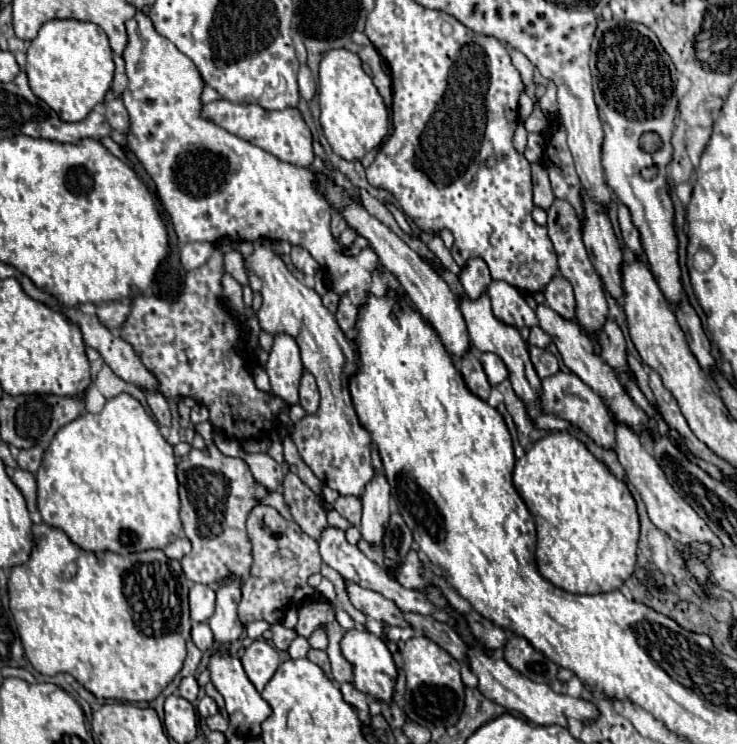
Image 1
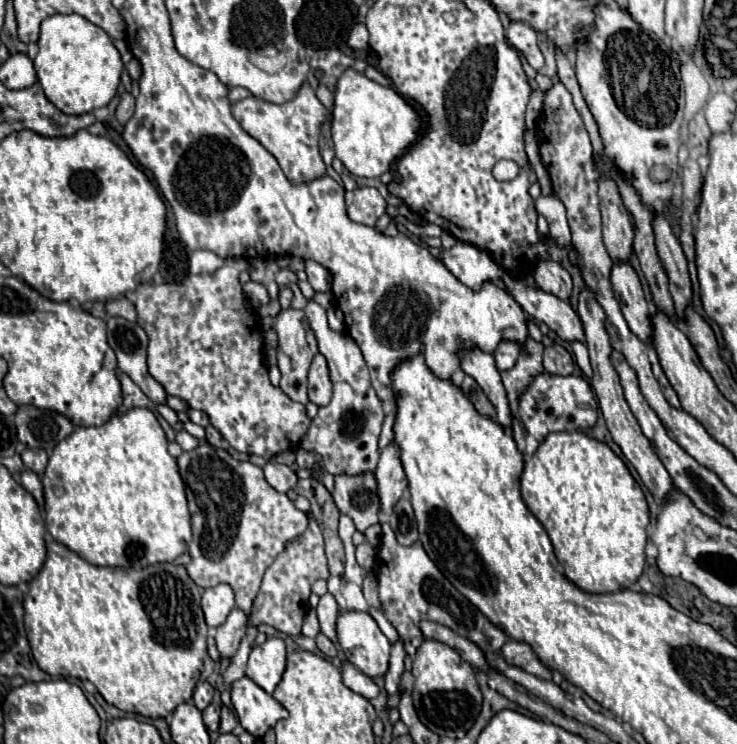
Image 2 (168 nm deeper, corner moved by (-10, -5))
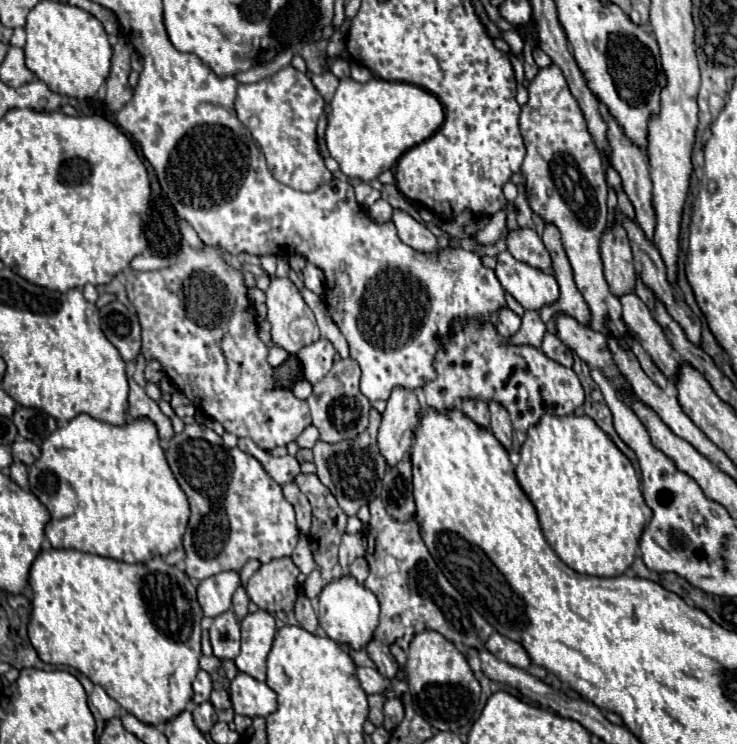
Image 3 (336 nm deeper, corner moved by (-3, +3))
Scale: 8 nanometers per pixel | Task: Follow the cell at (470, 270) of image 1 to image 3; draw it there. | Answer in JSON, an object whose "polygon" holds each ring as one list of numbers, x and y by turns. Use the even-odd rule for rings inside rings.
{"polygon":[[394,208,392,212,392,222,398,230,398,238,412,246,414,250,420,250,420,252,436,252,440,246,438,246,438,240,436,236,418,220,414,220,408,212,400,210,400,208]]}

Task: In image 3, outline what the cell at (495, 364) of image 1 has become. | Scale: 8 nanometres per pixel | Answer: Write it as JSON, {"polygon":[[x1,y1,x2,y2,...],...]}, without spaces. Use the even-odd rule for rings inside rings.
{"polygon":[[502,308,502,310,500,310,500,316,498,316,496,328,498,328,498,332,500,332,504,338,510,338,512,334,518,332,520,320,522,320,522,318,520,318,518,314,514,314,510,308]]}

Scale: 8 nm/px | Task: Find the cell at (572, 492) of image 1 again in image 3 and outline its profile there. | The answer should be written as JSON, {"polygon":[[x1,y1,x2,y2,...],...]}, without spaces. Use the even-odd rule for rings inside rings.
{"polygon":[[544,414,528,428,516,478,538,510,548,544,564,564,588,576,620,576,632,566,652,510,644,502,632,462,590,416]]}

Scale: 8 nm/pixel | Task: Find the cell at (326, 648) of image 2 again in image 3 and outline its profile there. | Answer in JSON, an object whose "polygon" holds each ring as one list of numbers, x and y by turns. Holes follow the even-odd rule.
{"polygon":[[300,590,298,596,296,596,296,604,294,604,294,616,298,620,298,624,302,628,306,628,308,632,312,634,318,634,318,618,316,618,316,612,312,608,312,602,310,598]]}

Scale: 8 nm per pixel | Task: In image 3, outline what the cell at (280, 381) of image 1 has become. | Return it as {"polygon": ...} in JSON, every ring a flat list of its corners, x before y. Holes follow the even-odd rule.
{"polygon":[[274,276,270,280,270,286,266,290,266,306,268,306,268,322,272,324,272,340,276,346,282,346,284,350,288,350,288,354,294,356,300,348,320,338,314,314,306,306,304,298,300,296,300,290,292,284,290,278]]}

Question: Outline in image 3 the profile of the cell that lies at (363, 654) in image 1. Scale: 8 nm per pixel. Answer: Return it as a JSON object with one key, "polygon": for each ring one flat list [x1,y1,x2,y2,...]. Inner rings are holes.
{"polygon":[[350,574,328,582,318,596,318,620,322,630,332,640,348,644,352,648,364,648,366,642,372,640,378,626,378,612,378,600,374,592,364,588,364,584,356,582,356,578]]}

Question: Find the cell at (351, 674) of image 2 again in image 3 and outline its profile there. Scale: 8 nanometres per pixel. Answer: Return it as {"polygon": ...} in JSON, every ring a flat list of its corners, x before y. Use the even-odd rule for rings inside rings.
{"polygon":[[358,668,356,676,362,684,362,688,366,690,366,694,378,694,384,692,388,688,388,678,384,678,376,668]]}

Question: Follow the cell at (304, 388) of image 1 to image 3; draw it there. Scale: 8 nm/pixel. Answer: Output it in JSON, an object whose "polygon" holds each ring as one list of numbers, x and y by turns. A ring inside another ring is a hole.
{"polygon":[[318,338,316,342,304,346,296,356,302,364,302,372,310,384,322,380,322,376,332,368,332,358,336,350,328,338]]}

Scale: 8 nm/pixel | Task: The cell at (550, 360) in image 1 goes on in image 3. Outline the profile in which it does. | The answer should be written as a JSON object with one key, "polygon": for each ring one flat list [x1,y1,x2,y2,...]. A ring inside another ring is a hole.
{"polygon":[[548,332,548,334,544,336,542,352,544,352,548,358,556,360,558,364,562,364,562,366,566,366,566,368,572,368,572,350,570,350,556,334,550,334,550,332]]}

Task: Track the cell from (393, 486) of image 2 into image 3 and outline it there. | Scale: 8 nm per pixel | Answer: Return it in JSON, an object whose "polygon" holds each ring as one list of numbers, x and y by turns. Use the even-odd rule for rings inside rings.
{"polygon":[[410,388,392,390,378,430,378,446,390,468,396,466,410,450,420,408,422,406]]}

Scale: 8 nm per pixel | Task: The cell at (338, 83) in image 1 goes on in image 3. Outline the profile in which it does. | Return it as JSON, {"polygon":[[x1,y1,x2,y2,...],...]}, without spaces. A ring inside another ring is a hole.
{"polygon":[[342,78,330,108,326,128,330,156,348,178,362,182,370,182,384,170,390,170,408,148,424,142,444,122,444,110,440,110,442,106,436,96,414,84,380,78,372,78,366,84]]}

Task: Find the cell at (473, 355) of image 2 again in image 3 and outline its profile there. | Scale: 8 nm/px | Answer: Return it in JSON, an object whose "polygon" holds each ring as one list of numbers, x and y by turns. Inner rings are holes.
{"polygon":[[490,402,490,414,492,414,492,434,494,438,510,452,512,450,512,424,510,424,510,416,508,412,496,404,496,402]]}

